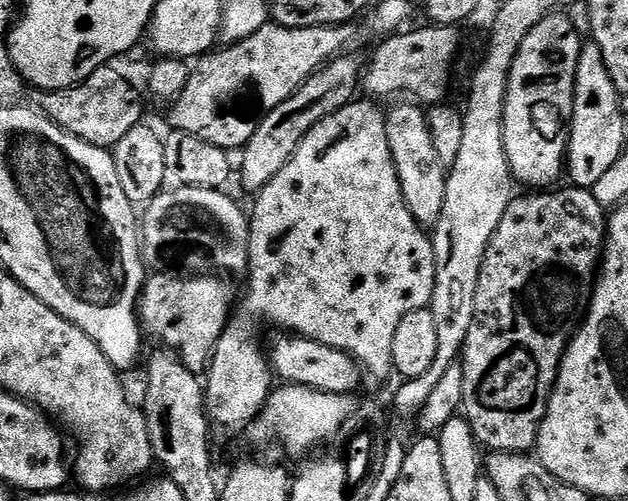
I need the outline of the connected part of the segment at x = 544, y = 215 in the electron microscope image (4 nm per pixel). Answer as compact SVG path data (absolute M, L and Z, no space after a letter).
M566 185L566 190L550 189L548 192L525 192L525 195L515 196L507 204L507 212L503 212L503 220L499 220L499 228L491 236L485 249L483 264L479 268L479 288L475 288L475 316L471 320L471 332L467 332L465 349L462 350L459 365L463 368L463 416L471 424L473 434L478 443L486 451L511 452L512 454L529 454L537 445L537 433L541 427L543 416L547 412L549 397L557 379L557 369L565 355L565 349L581 325L589 302L593 298L595 275L601 264L601 255L605 248L605 228L607 225L607 210L595 200L592 189Z

